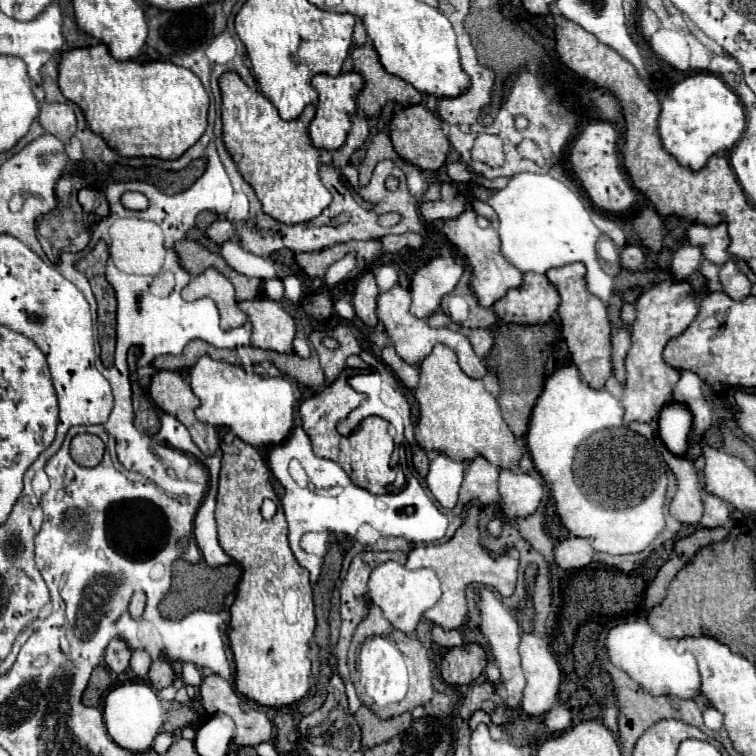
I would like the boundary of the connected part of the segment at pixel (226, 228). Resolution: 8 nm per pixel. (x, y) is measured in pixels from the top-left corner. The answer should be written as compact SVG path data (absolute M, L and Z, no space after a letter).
M218 219L218 221L214 221L210 227L208 227L208 237L214 241L214 243L224 243L224 241L230 241L234 235L236 235L236 231L234 231L234 225L232 225L232 221L228 221L228 219Z

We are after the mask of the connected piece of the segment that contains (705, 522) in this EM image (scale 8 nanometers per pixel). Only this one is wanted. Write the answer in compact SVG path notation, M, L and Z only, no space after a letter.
M706 495L704 499L704 515L700 525L706 529L714 529L714 527L726 527L730 523L730 515L732 509L726 501L722 501L716 495Z

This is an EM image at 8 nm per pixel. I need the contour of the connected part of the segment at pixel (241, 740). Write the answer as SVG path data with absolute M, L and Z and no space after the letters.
M218 675L204 677L200 685L200 695L202 707L210 716L221 712L234 720L238 729L234 739L236 745L254 747L272 741L274 723L270 721L270 717L264 711L254 709L254 705L248 705L248 701L244 701L226 679Z

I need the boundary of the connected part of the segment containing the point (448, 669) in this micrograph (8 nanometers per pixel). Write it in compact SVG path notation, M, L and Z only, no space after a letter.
M468 643L450 649L442 659L442 677L450 685L470 685L486 667L486 653L480 645Z

